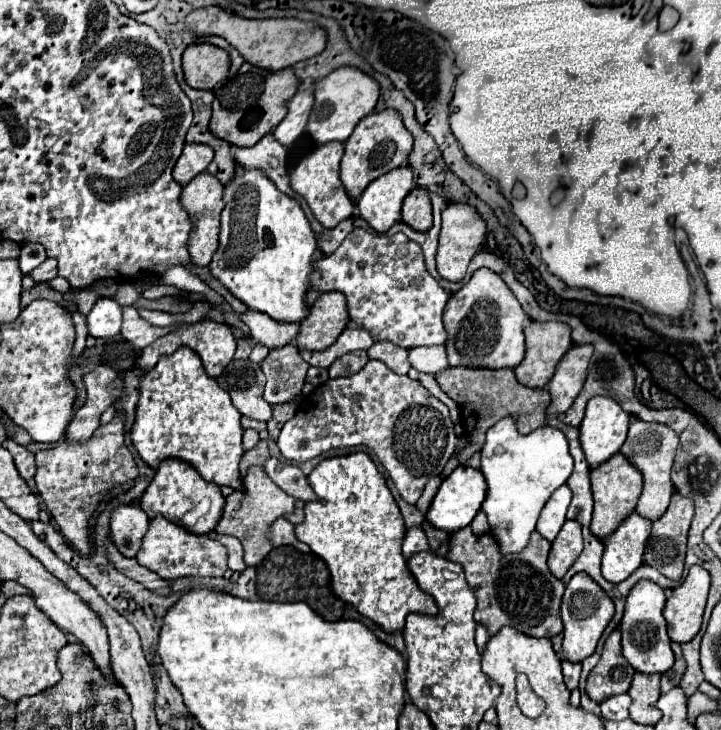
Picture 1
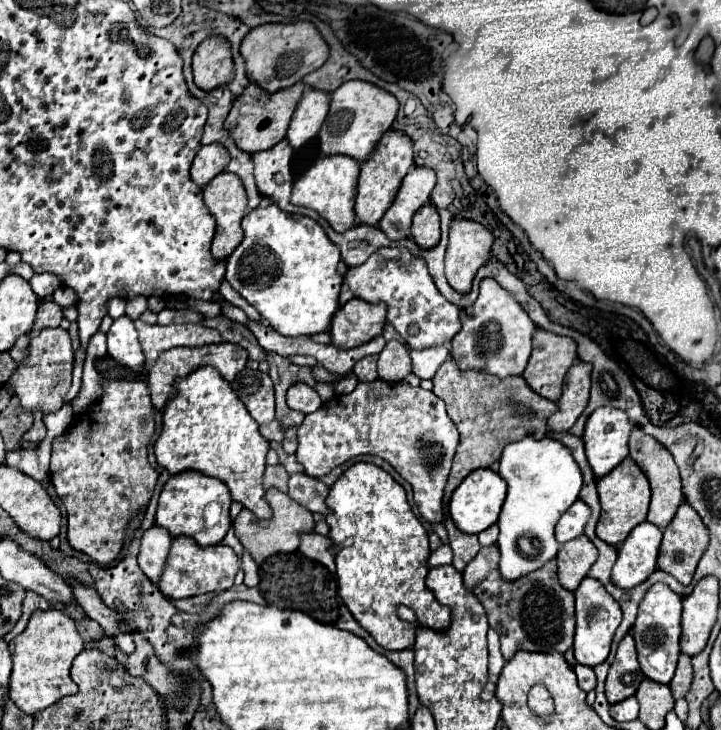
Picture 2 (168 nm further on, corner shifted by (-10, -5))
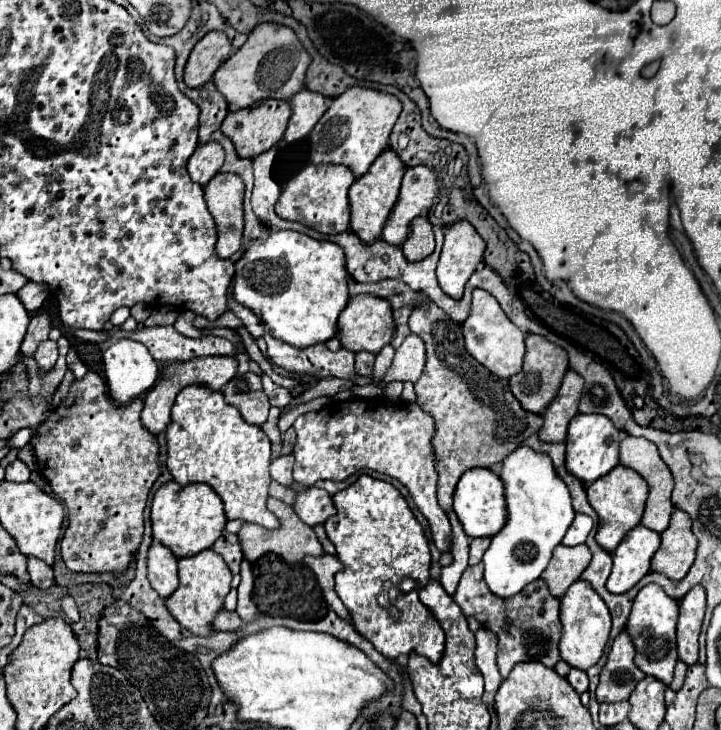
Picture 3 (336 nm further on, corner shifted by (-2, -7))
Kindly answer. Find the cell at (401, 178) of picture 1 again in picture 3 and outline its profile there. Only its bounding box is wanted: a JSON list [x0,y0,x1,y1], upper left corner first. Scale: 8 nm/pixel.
[382,165,438,245]

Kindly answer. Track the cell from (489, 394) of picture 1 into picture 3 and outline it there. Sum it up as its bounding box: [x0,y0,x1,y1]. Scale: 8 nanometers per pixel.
[408,303,542,511]

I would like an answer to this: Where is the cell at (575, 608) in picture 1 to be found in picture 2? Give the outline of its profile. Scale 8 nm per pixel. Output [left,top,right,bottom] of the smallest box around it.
[574,577,622,667]

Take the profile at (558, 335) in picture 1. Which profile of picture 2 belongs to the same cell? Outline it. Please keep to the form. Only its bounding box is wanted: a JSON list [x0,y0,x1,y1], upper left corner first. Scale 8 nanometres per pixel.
[522,329,576,401]

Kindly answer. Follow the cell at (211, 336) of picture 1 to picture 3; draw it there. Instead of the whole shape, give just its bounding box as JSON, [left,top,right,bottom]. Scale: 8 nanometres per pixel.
[142,357,238,435]

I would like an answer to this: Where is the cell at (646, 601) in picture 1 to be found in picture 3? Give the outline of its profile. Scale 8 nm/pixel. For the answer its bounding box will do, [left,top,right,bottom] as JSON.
[626,585,678,685]

